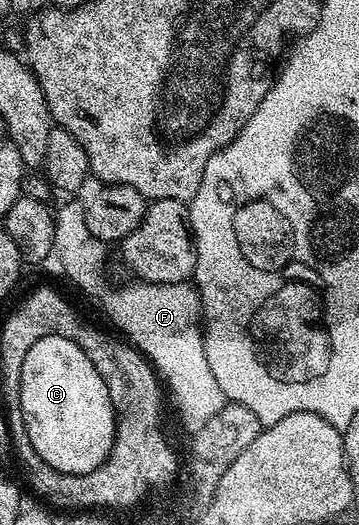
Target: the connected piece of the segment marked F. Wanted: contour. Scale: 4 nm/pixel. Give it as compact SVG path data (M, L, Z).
M132 282L107 292L101 303L110 321L129 338L126 340L152 363L160 382L167 388L168 398L169 395L173 398L182 425L188 429L202 427L225 407L227 400L211 373L211 365L207 365L205 340L199 326L201 296L196 286L188 282Z

